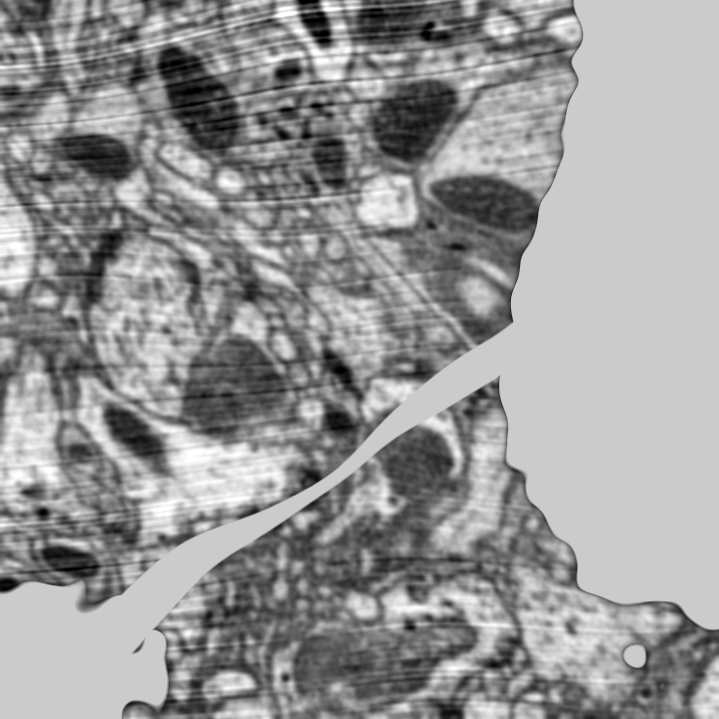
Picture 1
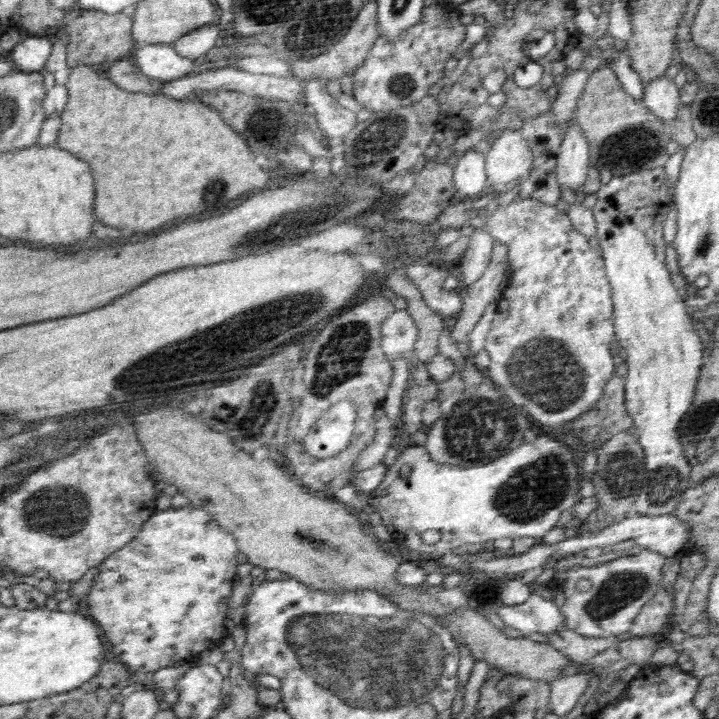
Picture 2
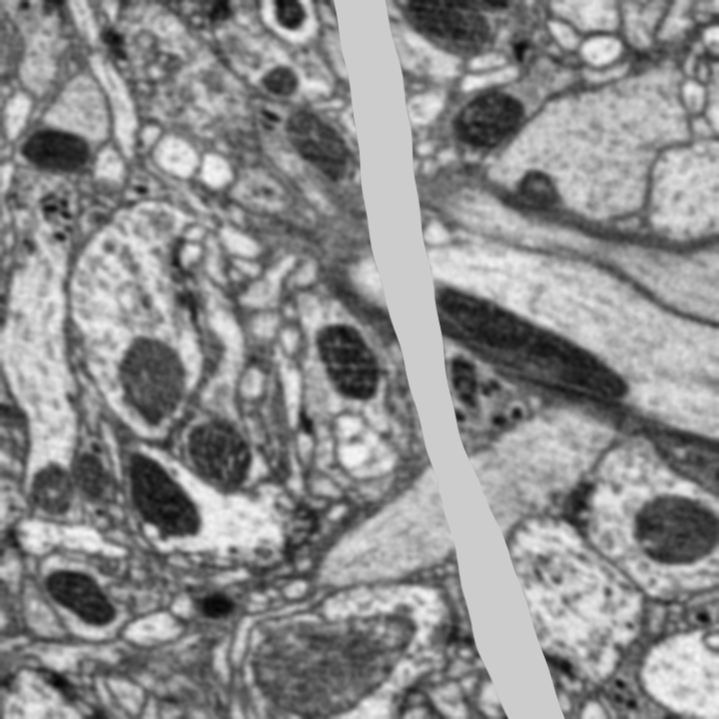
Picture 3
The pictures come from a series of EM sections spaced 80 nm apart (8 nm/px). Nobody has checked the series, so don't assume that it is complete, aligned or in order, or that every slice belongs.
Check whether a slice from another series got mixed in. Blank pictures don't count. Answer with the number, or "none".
none

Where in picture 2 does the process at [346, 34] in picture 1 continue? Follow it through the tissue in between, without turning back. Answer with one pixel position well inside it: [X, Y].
[398, 7]

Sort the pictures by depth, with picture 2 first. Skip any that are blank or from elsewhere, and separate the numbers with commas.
2, 3, 1

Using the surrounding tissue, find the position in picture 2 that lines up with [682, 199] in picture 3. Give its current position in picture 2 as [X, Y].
[65, 215]

